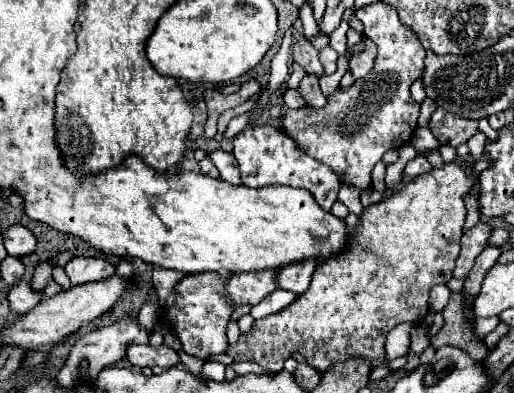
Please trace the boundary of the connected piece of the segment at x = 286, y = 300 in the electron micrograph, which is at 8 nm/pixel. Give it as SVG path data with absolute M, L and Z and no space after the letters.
M278 288L278 290L274 290L270 296L266 296L258 306L254 306L254 308L250 310L250 314L252 314L254 320L266 318L266 316L270 316L270 314L276 314L276 312L288 308L296 298L298 298L296 292Z

